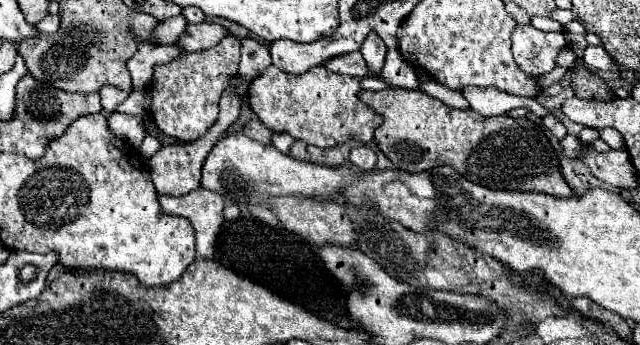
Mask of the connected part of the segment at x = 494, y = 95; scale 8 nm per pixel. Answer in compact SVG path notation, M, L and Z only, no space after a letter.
M464 86L462 96L470 102L470 108L484 114L484 116L496 116L496 114L506 114L512 108L526 108L534 112L536 116L548 116L550 110L536 102L534 98L528 96L516 96L492 86Z

